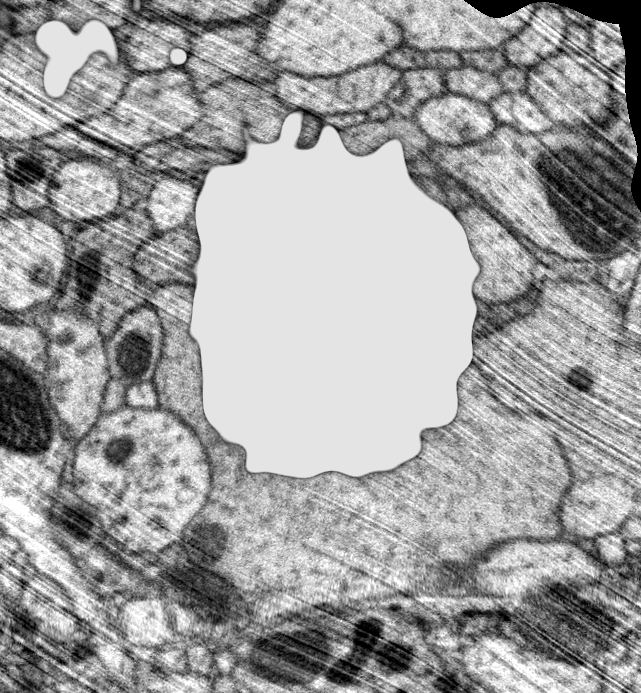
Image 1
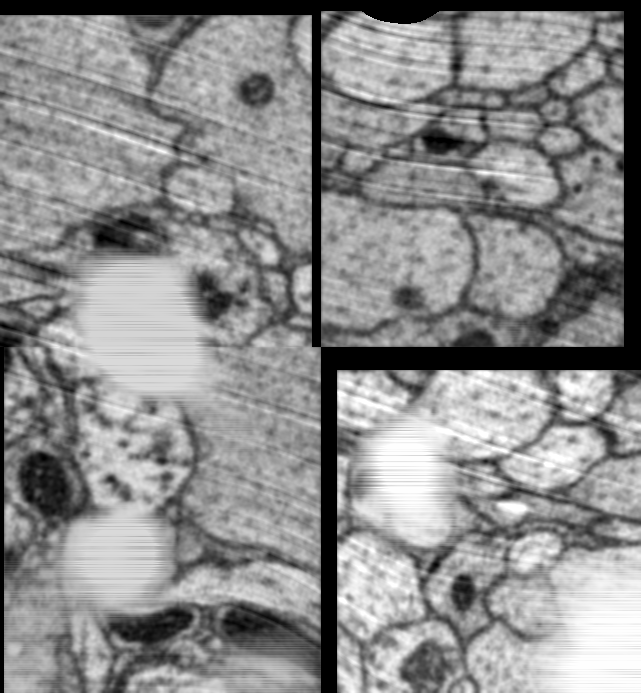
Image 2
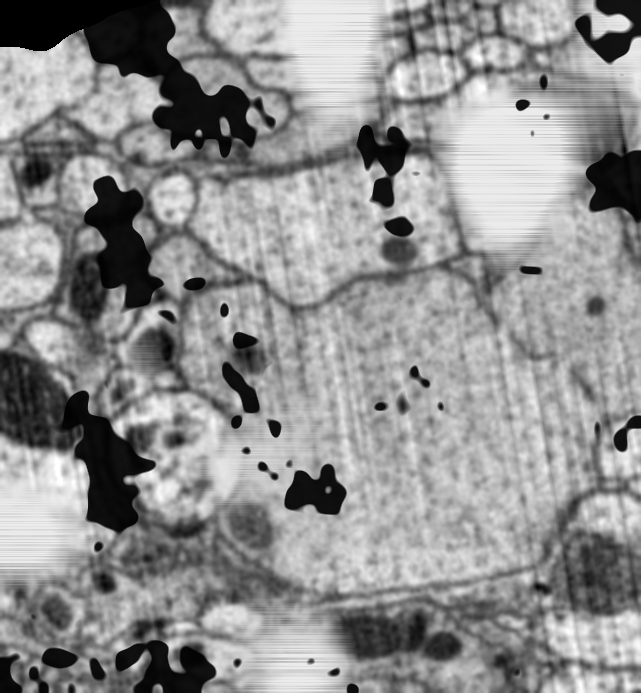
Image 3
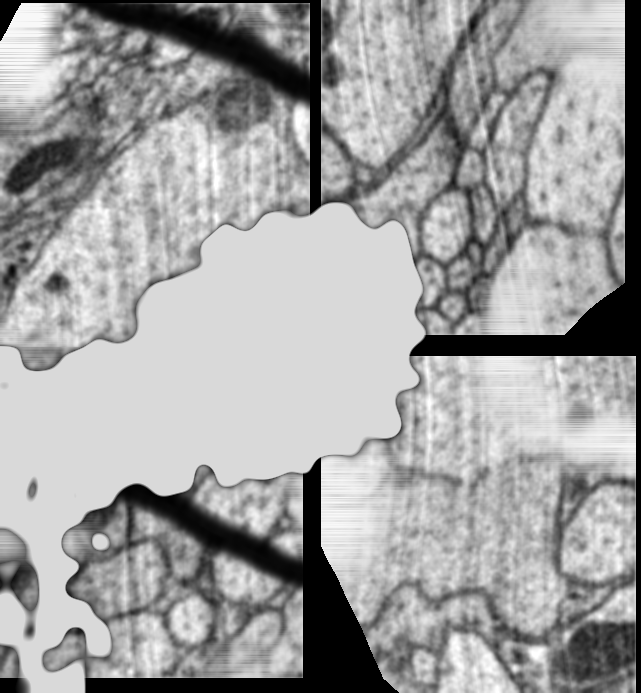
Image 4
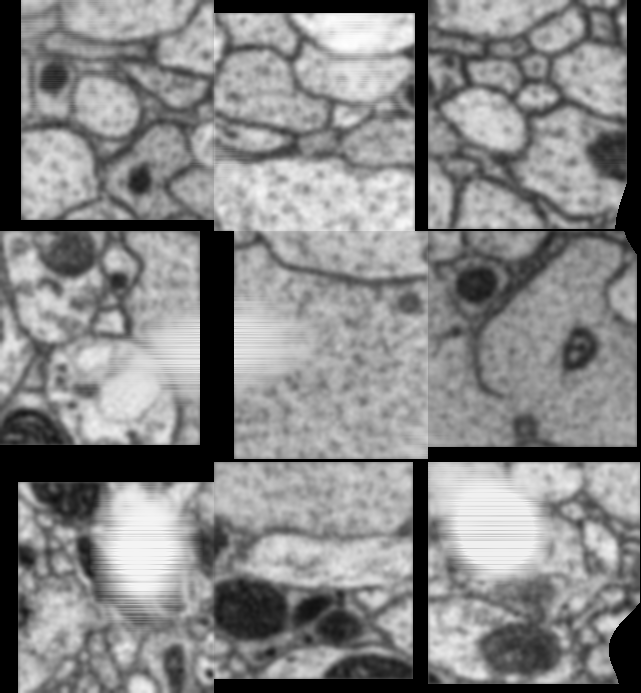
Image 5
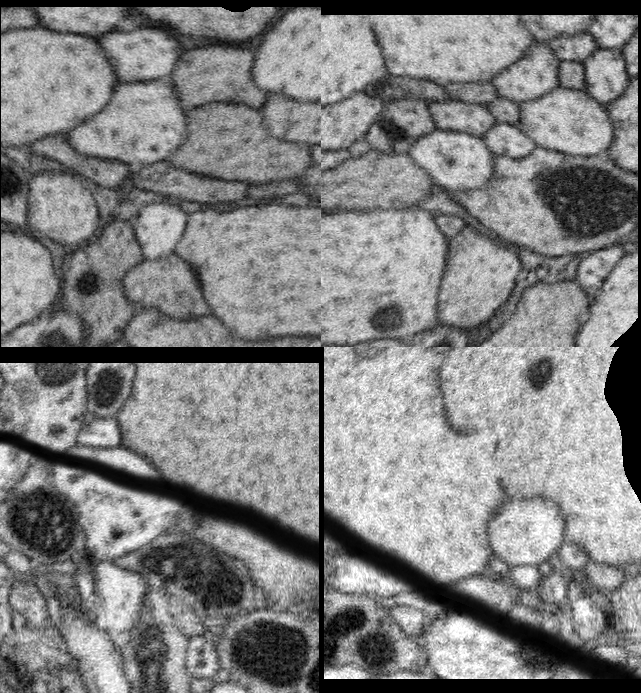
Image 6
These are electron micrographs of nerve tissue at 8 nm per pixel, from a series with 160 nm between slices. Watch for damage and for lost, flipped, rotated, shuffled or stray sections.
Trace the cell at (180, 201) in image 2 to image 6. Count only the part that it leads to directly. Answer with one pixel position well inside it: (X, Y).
(526, 533)

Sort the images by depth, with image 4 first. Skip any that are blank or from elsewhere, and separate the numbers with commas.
4, 3, 1, 6, 5, 2

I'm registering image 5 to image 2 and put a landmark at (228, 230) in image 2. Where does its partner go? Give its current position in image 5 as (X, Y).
(556, 510)

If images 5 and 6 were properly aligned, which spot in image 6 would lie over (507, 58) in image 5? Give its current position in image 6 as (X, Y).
(485, 111)

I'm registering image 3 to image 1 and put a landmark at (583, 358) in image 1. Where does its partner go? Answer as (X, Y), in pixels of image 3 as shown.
(599, 289)

